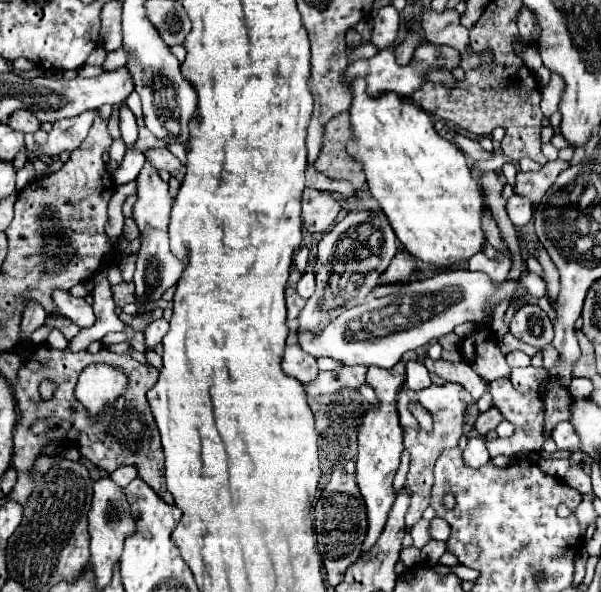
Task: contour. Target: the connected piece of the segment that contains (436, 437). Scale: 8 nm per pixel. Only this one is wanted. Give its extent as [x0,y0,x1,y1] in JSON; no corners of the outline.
[405,382,467,526]

